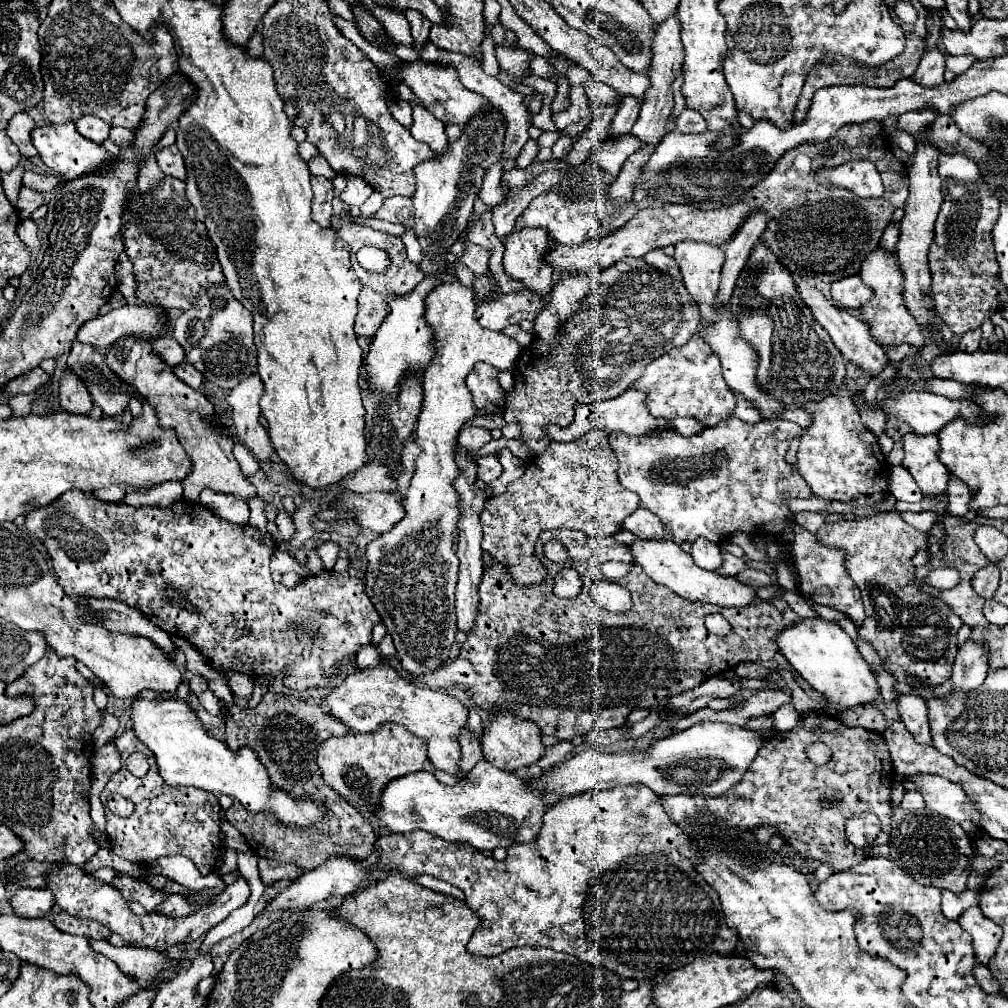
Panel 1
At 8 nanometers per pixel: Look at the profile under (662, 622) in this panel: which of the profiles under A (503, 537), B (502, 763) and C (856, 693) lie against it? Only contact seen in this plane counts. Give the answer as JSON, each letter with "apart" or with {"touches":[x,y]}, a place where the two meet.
{"A":{"touches":[541,559]},"B":{"touches":[519,718]},"C":{"touches":[775,641]}}

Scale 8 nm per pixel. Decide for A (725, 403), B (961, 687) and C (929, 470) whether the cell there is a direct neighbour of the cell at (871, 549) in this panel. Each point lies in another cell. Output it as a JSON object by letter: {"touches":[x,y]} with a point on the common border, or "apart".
{"A":"apart","B":{"touches":[952,662]},"C":"apart"}

